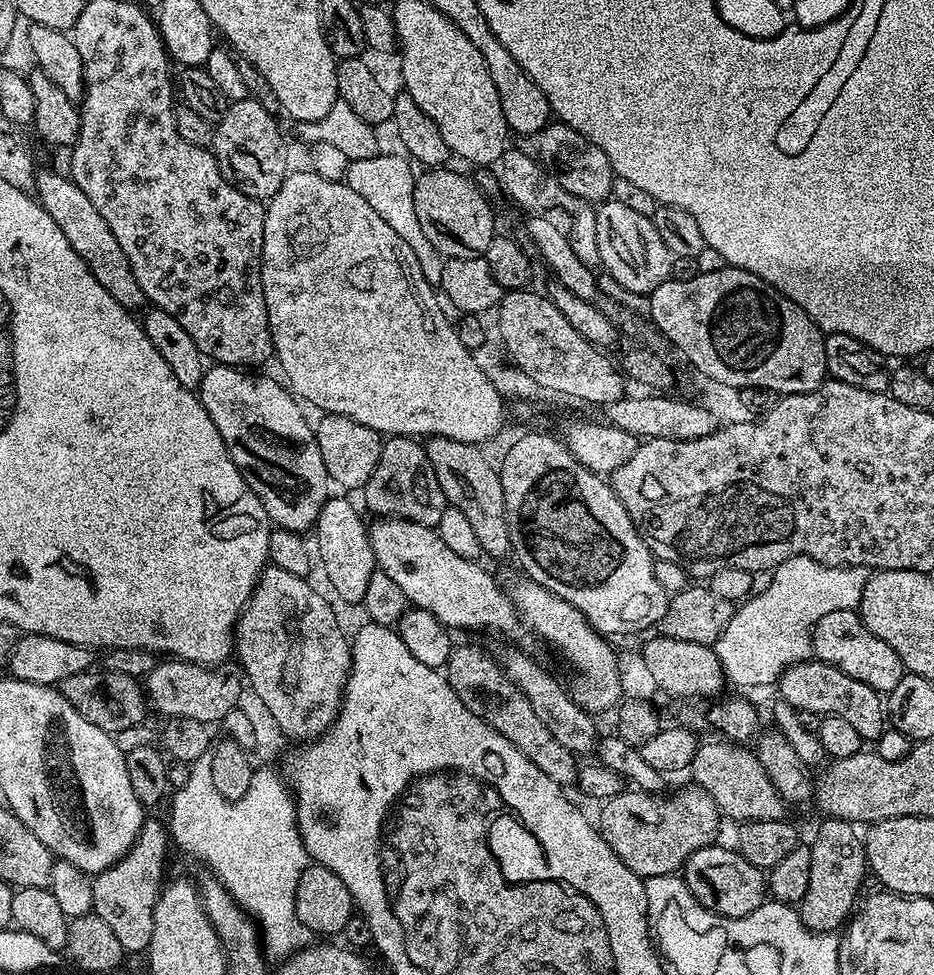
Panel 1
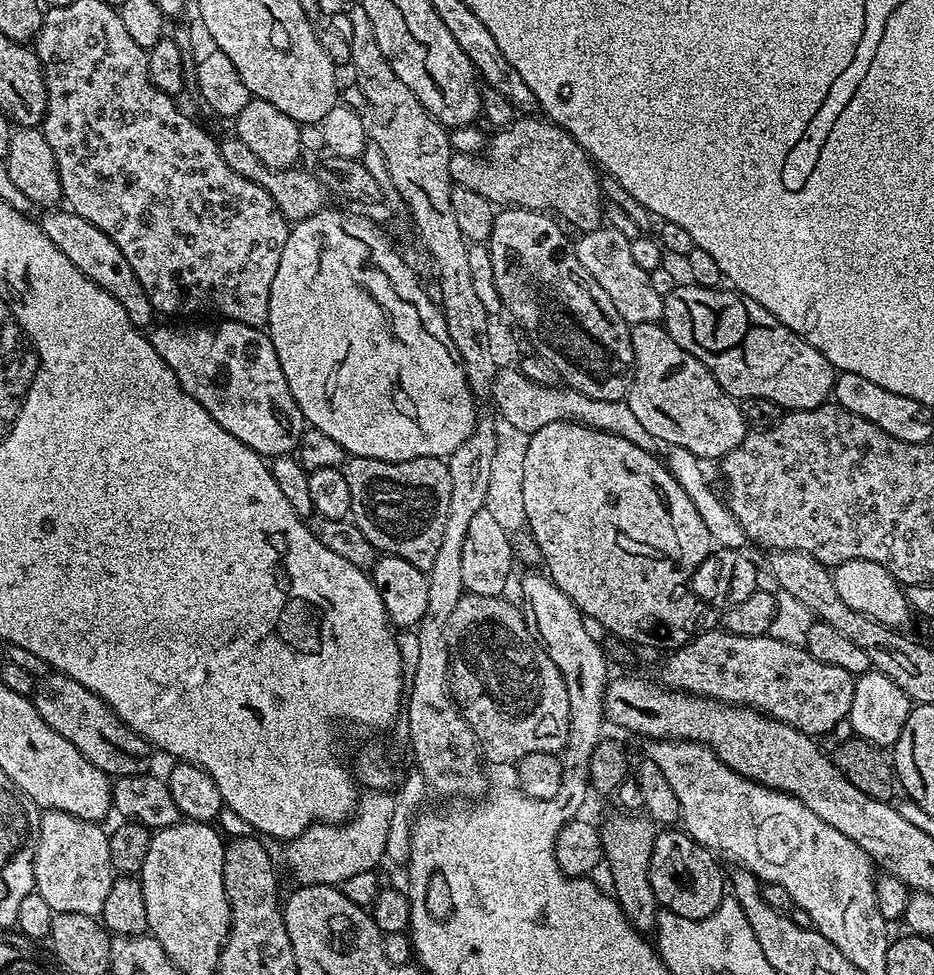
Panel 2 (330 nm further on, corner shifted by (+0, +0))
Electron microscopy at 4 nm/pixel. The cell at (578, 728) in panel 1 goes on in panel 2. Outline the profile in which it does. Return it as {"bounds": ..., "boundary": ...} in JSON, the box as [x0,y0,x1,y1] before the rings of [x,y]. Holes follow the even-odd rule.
{"bounds":[599,814,658,934],"boundary":[[[620,814],[612,816],[605,824],[599,825],[600,840],[603,844],[603,859],[612,875],[612,888],[620,909],[631,924],[641,932],[648,934],[655,929],[658,905],[656,895],[650,886],[650,858],[658,831],[651,819],[640,814]],[[640,815],[640,816],[636,816]],[[644,819],[644,820],[643,820]]]}

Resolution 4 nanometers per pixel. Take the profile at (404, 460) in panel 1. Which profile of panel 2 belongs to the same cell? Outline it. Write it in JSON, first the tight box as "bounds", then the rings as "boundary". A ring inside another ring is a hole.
{"bounds":[342,456,450,570],"boundary":[[[348,456],[342,468],[350,486],[351,519],[370,538],[377,553],[406,558],[410,566],[427,570],[434,566],[446,514],[450,511],[450,470],[439,456],[386,462]]]}

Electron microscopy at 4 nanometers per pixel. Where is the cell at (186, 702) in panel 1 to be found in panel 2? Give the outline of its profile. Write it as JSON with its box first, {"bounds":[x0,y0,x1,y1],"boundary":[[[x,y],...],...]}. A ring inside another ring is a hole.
{"bounds":[30,671,150,778],"boundary":[[[49,671],[39,677],[36,691],[30,697],[38,714],[42,714],[42,722],[50,726],[50,730],[58,730],[66,742],[70,742],[98,770],[102,770],[109,778],[117,776],[138,776],[149,771],[148,764],[142,757],[150,752],[150,745],[143,740],[130,726],[126,726],[114,714],[114,710],[98,694],[86,690],[74,678],[63,676],[61,672]]]}

